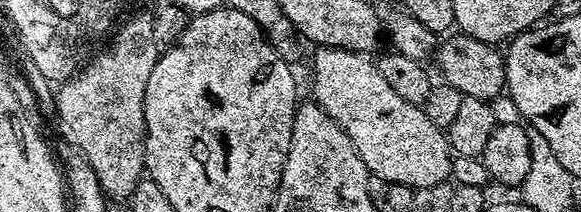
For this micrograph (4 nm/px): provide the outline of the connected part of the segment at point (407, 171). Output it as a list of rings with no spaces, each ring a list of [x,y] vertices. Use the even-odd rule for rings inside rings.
[[[327,47],[317,53],[319,55],[314,59],[314,83],[322,96],[317,96],[316,101],[326,110],[328,117],[332,117],[332,121],[336,121],[336,125],[348,133],[356,153],[360,153],[366,170],[371,175],[384,177],[387,183],[403,183],[415,189],[440,185],[451,178],[452,152],[447,132],[432,125],[422,107],[412,105],[404,101],[404,97],[398,96],[388,81],[380,77],[377,62],[370,60],[369,63],[365,54],[342,51],[339,47]]]

